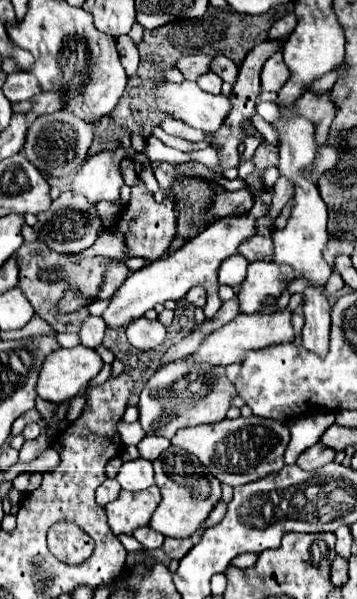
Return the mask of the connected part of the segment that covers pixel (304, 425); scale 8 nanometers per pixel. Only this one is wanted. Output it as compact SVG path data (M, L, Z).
M319 411L311 417L297 417L295 421L291 421L289 431L293 441L285 451L285 465L295 465L297 457L305 449L315 445L321 439L321 435L327 431L327 427L333 425L333 421L335 421L335 415L327 411Z

